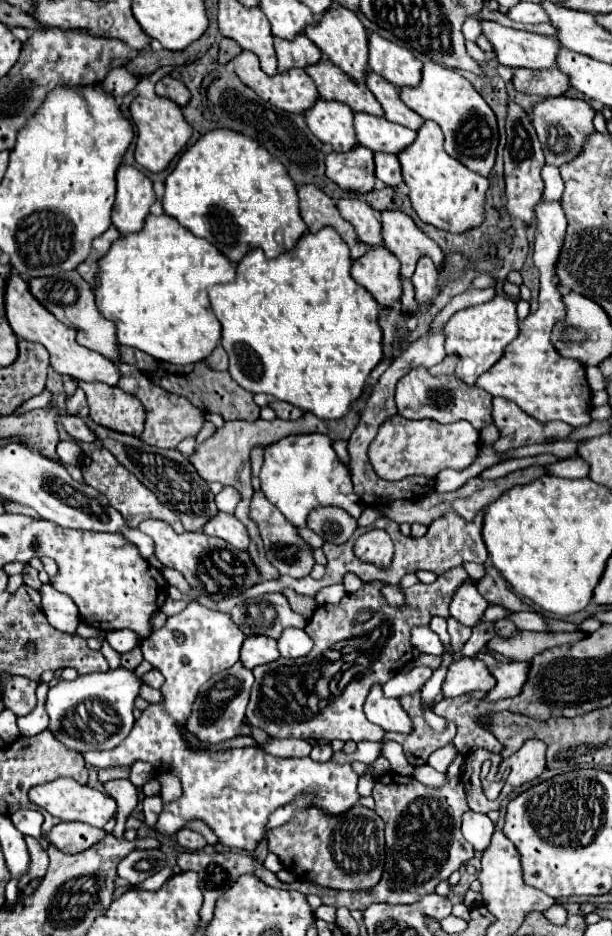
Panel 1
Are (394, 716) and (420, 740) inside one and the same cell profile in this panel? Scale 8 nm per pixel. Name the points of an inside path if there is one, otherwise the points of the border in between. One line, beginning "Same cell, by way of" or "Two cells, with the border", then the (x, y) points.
Two cells, with the border (385, 732), (394, 731), (409, 734), (412, 731), (411, 718), (402, 708), (400, 699)

